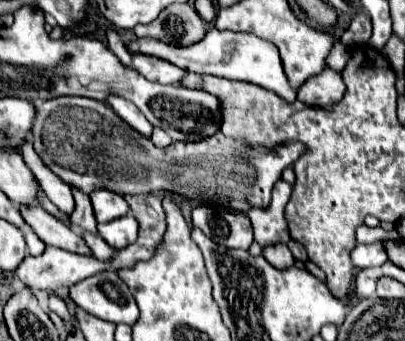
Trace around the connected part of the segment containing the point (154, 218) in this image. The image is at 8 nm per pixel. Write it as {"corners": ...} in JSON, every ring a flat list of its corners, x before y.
{"corners":[[142,193,142,195,124,195,130,211,134,211,136,221,140,223,138,241,124,251,118,253,118,259,146,259,154,253,154,245,162,241,162,233,166,231,166,219,162,213,162,197,158,193]]}

